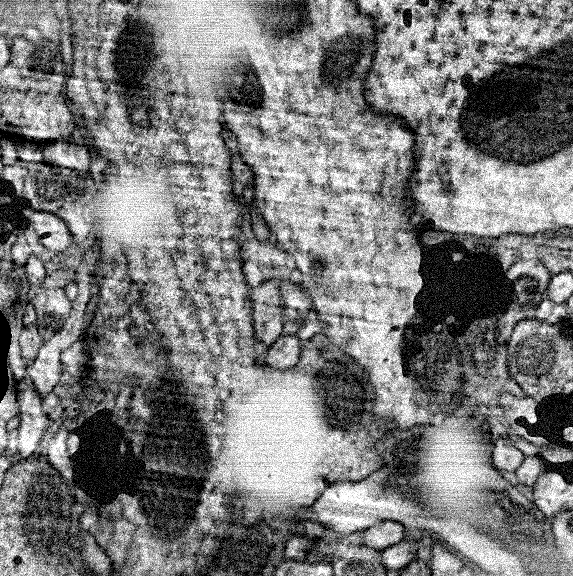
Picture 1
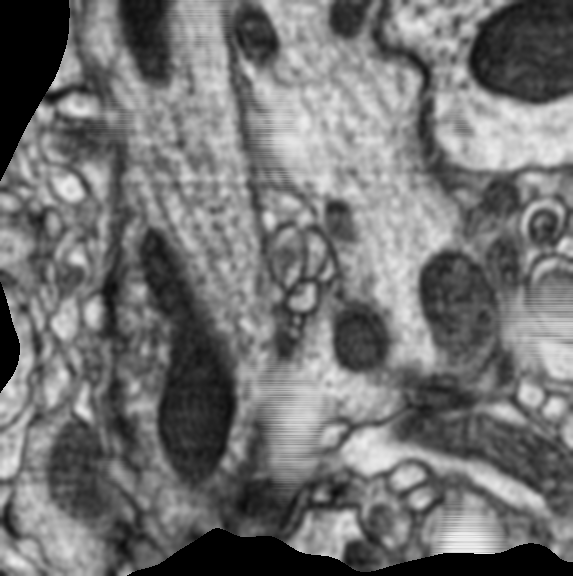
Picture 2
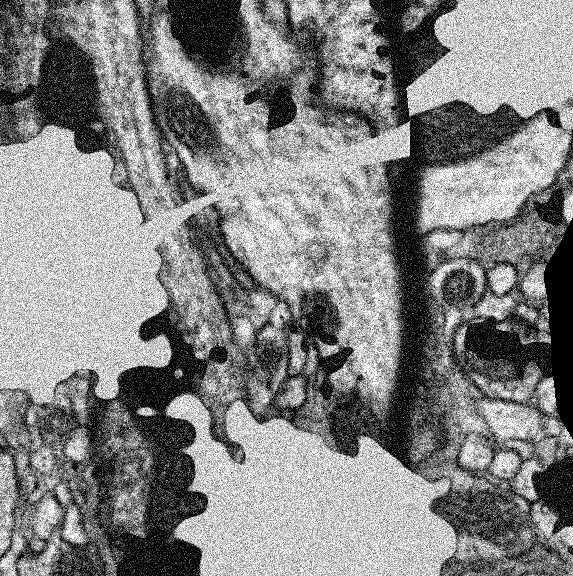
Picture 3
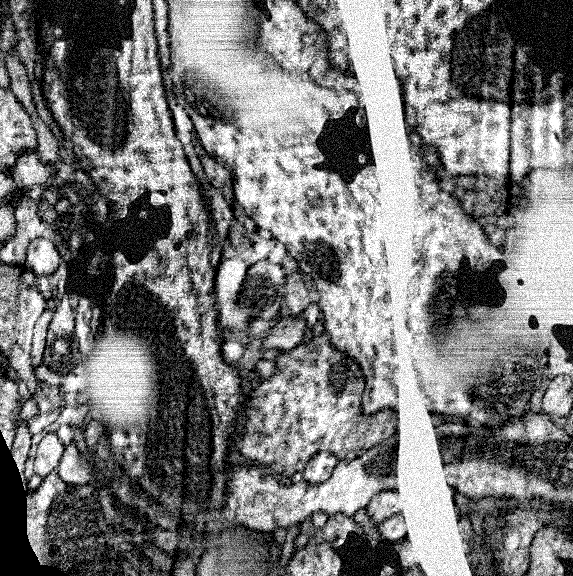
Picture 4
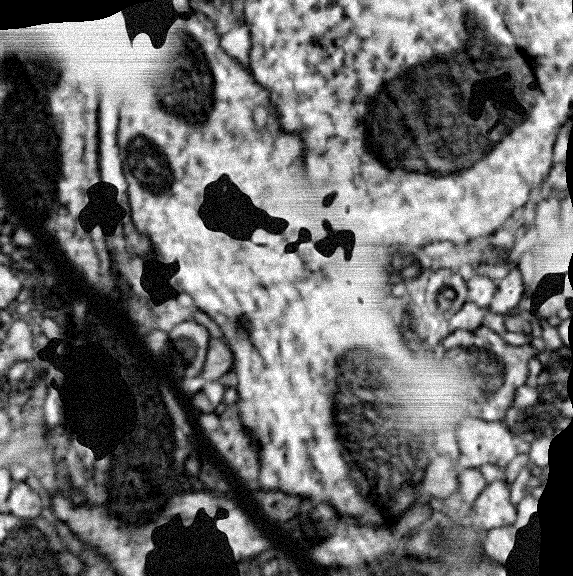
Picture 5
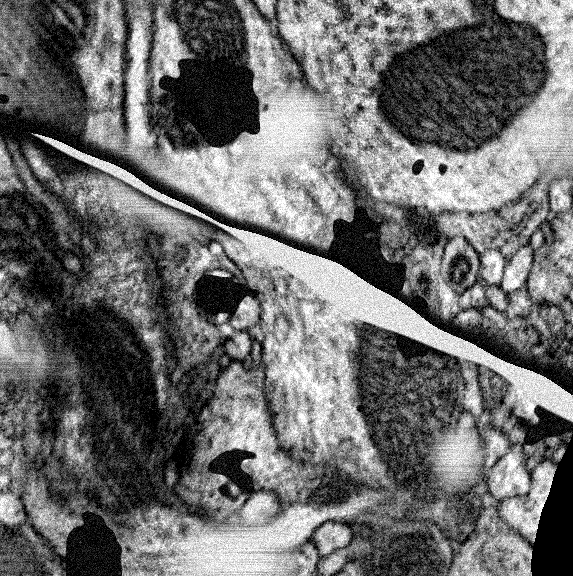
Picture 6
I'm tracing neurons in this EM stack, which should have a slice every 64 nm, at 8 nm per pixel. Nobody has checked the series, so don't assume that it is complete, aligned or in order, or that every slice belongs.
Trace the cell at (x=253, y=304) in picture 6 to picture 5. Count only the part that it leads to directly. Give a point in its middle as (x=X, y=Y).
(x=219, y=364)

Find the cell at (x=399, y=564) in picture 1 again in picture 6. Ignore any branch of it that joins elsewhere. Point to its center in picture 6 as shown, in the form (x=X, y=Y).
(x=331, y=565)

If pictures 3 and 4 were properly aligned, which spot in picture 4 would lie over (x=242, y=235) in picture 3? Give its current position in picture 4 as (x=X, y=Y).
(x=249, y=185)

